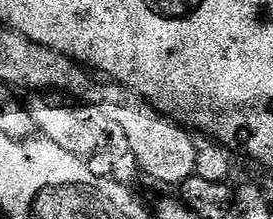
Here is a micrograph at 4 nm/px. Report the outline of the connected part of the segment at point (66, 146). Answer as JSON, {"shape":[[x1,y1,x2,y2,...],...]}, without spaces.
{"shape":[[39,92,35,98,29,102,29,109,33,116,35,129,42,137,50,140,57,148,61,148,63,153,72,154,82,158,90,166,92,175,111,178,115,182,131,182,135,177,140,177,141,171,137,164,137,156,133,156,133,147,129,144,129,139,125,137,125,132,121,129,121,124,117,120,112,120,106,112,101,112,101,108,88,106,86,104,74,104,75,106,51,106,52,95,47,92]]}

